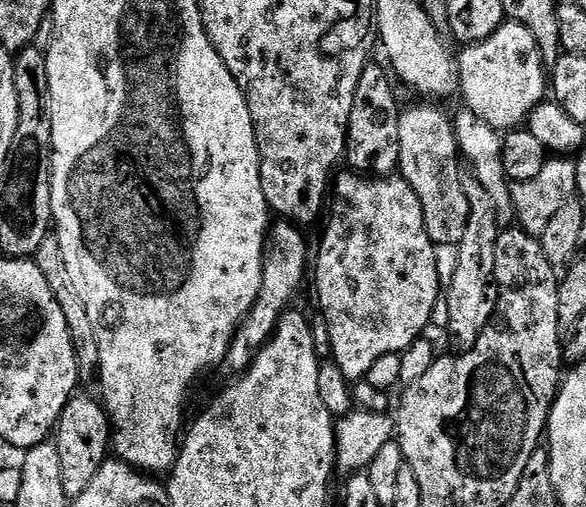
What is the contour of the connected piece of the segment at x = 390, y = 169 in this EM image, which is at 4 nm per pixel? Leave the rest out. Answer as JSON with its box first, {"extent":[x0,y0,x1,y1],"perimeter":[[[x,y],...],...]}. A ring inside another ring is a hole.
{"extent":[344,63,400,177],"perimeter":[[[368,63],[360,75],[360,83],[356,83],[356,99],[352,99],[352,115],[346,132],[346,151],[344,161],[353,172],[375,177],[389,177],[399,168],[400,159],[400,108],[398,97],[386,78],[386,73],[375,63]]]}

